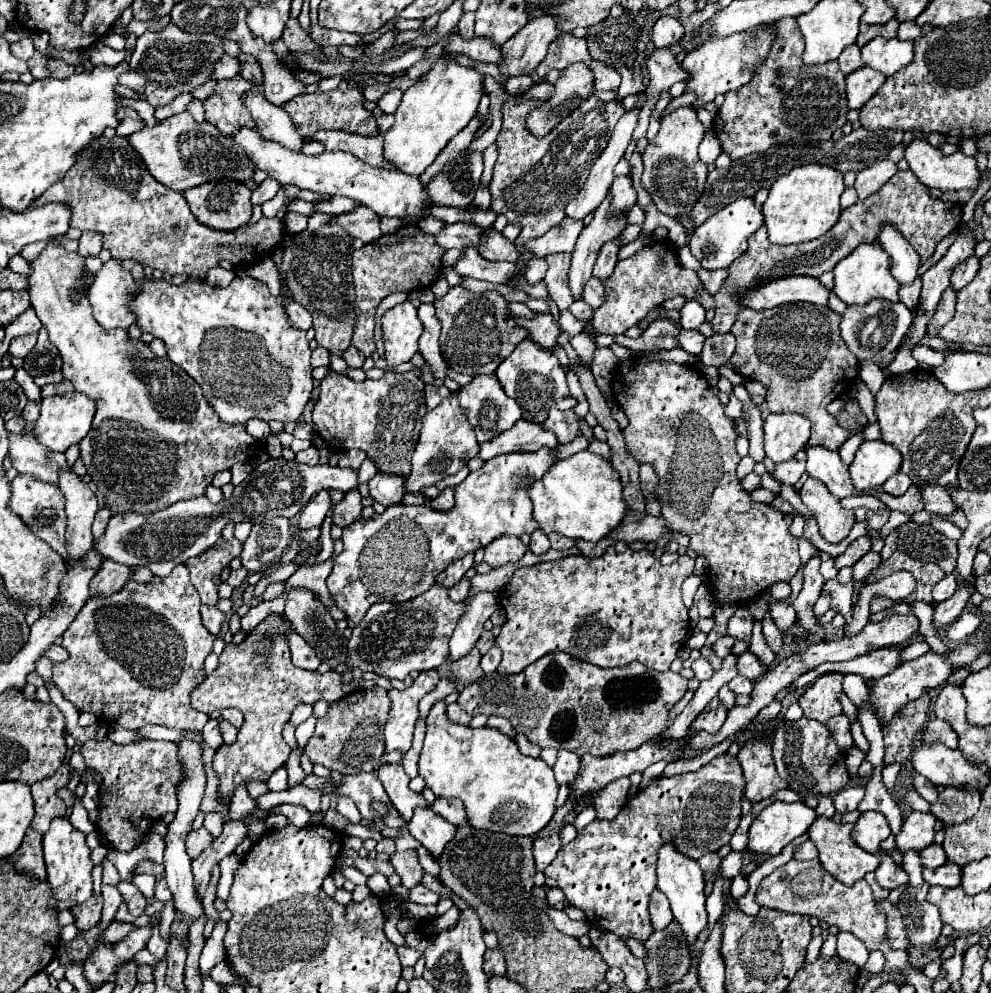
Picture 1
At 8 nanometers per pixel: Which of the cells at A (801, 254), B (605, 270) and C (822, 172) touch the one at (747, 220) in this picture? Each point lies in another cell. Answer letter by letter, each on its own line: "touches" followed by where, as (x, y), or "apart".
A: touches (747, 245)
B: apart
C: touches (762, 217)

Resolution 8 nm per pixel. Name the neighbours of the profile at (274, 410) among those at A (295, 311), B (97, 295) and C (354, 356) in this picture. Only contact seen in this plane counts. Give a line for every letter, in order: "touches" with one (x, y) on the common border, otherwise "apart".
A: touches (292, 322)
B: touches (129, 300)
C: apart

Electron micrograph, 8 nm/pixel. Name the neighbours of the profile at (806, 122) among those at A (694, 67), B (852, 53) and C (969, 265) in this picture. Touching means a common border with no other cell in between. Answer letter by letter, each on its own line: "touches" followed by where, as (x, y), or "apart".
A: touches (761, 63)
B: touches (840, 68)
C: apart

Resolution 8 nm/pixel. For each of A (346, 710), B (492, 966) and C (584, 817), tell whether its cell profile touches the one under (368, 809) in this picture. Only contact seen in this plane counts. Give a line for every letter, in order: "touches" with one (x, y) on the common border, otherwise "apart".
A: touches (358, 772)
B: apart
C: apart

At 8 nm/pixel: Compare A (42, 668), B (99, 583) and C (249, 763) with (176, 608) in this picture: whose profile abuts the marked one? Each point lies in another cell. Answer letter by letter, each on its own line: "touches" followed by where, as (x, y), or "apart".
A: touches (52, 672)
B: touches (112, 594)
C: touches (191, 703)

